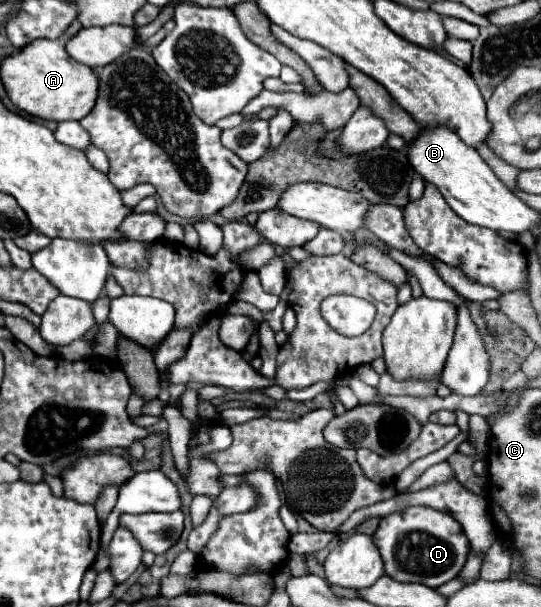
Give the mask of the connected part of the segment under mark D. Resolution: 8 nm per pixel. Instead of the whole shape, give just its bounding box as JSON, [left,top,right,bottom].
[373,506,469,588]

